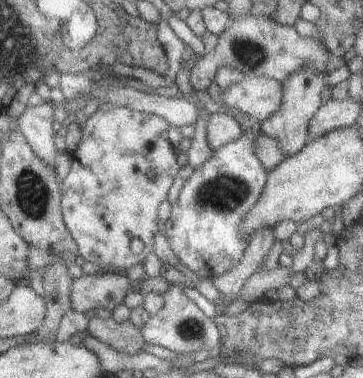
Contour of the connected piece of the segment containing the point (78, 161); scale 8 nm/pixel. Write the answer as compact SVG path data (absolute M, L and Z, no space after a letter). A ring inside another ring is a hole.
M99 103L95 112L81 123L79 144L69 153L69 172L59 180L63 224L75 242L81 262L89 261L97 267L114 266L119 271L141 263L151 254L153 236L157 231L157 206L166 199L167 190L179 168L174 149L167 140L169 127L161 117L111 103ZM133 238L143 242L143 250L139 254L129 250L129 242Z

